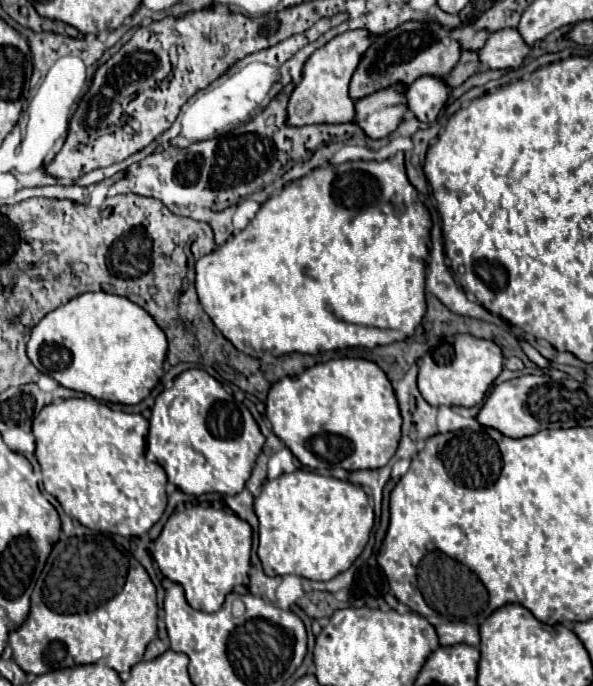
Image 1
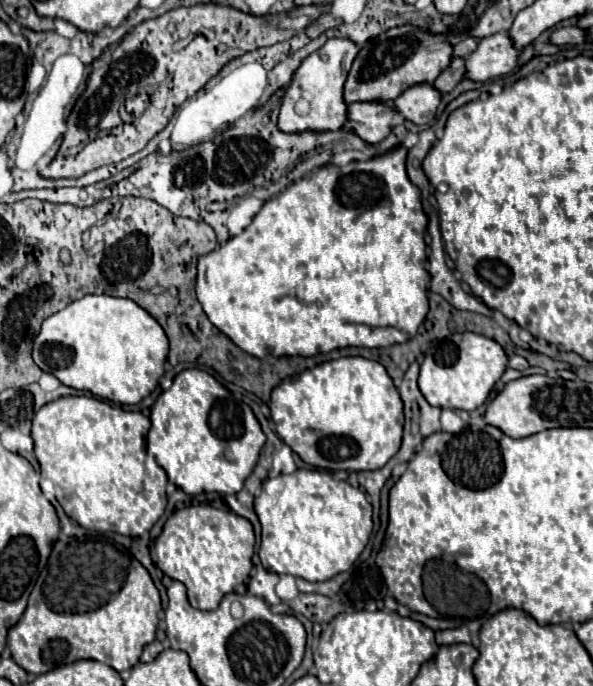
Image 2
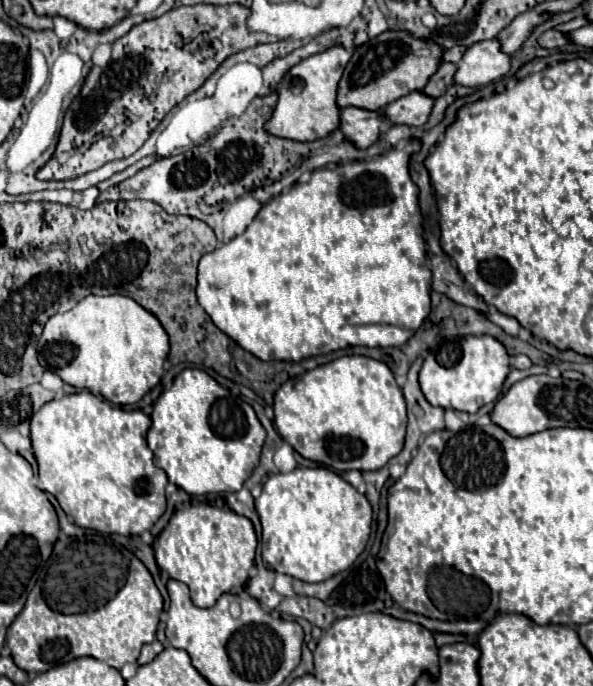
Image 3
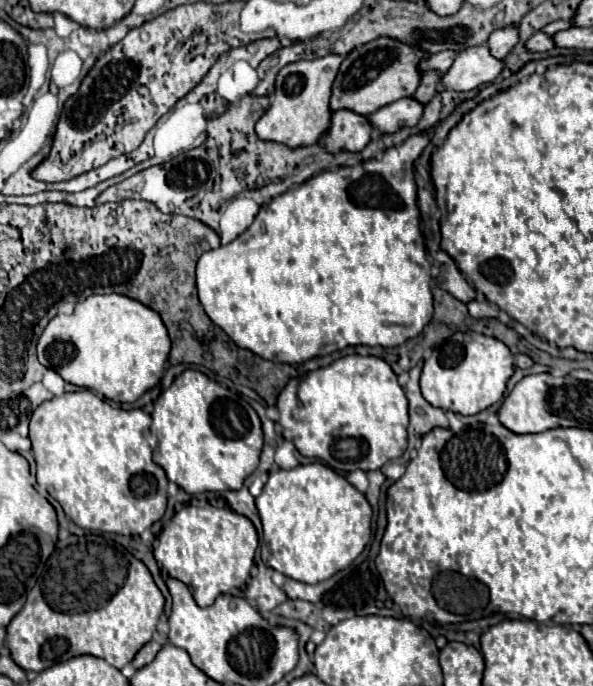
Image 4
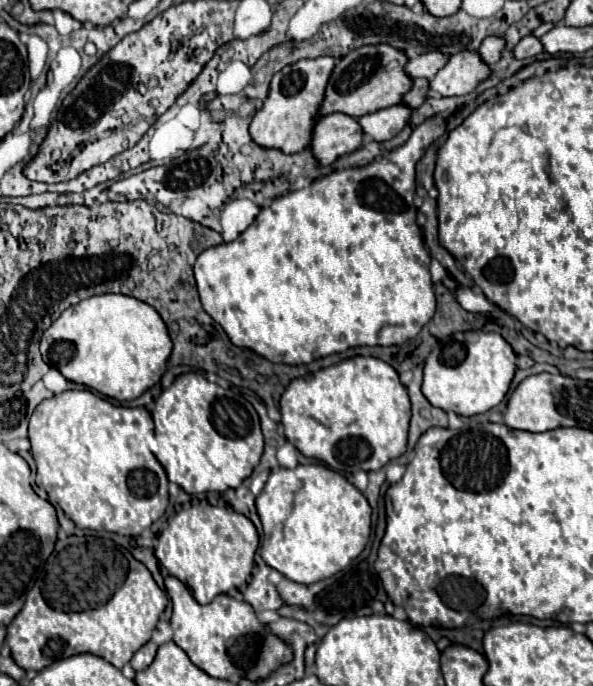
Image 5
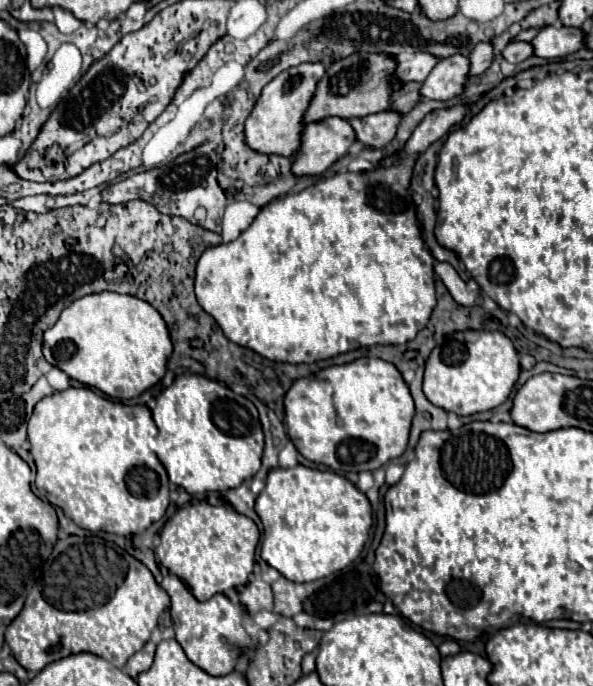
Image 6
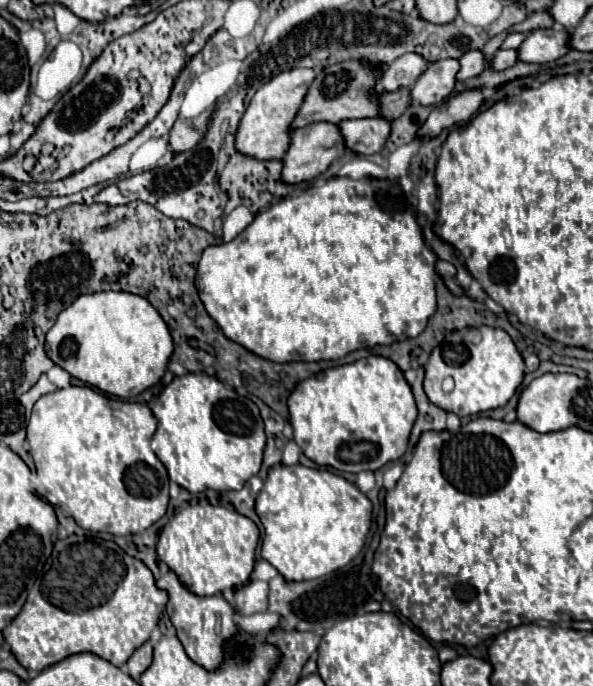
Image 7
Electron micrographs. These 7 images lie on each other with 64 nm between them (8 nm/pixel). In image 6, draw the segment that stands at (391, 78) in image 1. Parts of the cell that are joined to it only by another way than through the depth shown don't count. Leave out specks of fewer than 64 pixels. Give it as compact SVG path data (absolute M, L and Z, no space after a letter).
M352 54L348 58L334 62L316 86L316 92L304 112L304 124L318 122L330 116L348 120L388 110L392 90L400 88L400 84L390 84L394 68L396 68L394 58L386 54Z

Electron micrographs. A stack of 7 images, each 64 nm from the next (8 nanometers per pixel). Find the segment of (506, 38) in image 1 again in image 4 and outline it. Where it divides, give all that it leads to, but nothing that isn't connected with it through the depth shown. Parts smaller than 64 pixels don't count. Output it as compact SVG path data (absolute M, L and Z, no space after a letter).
M476 46L466 48L464 52L458 52L452 66L442 74L438 86L442 90L454 90L454 92L470 92L482 84L492 82L504 68L502 60L496 60L488 46Z

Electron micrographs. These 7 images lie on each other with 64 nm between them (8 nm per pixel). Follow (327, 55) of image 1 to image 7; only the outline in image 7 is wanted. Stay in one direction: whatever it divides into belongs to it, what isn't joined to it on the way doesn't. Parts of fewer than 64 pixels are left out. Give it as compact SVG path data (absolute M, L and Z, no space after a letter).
M292 68L288 72L278 74L270 82L266 82L250 100L238 130L236 130L236 150L244 156L252 156L256 160L282 160L288 142L290 142L290 124L308 92L308 86L316 78L316 70L312 68Z

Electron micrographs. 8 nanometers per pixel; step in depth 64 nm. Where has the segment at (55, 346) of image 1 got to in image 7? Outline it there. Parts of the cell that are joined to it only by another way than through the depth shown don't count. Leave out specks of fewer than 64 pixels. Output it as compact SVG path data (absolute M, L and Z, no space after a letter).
M96 292L80 296L74 304L58 314L56 324L46 336L46 354L54 364L70 372L74 378L126 400L160 382L172 356L172 336L158 310L146 298L130 292Z

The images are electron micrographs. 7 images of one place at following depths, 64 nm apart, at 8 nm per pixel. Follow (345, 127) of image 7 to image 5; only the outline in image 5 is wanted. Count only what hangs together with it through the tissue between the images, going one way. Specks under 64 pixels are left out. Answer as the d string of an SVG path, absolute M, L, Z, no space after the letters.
M396 104L378 112L372 112L368 116L358 118L358 124L366 136L370 136L374 142L386 142L394 138L410 120L412 110L404 104Z

